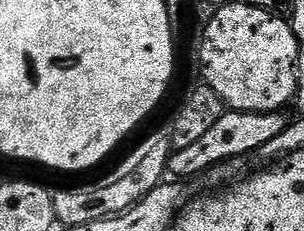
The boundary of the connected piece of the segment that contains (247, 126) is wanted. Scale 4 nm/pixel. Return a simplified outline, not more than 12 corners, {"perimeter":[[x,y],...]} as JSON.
{"perimeter":[[227,109],[203,138],[171,153],[182,178],[257,155],[288,121]]}

